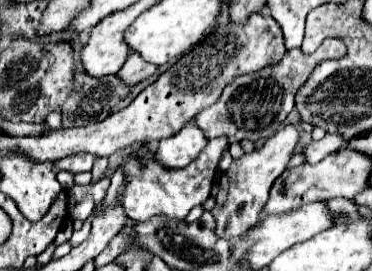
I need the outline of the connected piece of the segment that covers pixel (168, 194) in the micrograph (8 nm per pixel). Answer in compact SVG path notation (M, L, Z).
M215 137L207 143L203 153L183 169L169 169L155 159L155 151L147 143L133 145L121 161L125 173L123 209L133 221L147 221L155 215L167 215L169 219L185 219L195 205L203 205L213 189L213 179L223 151L229 149L227 137Z

